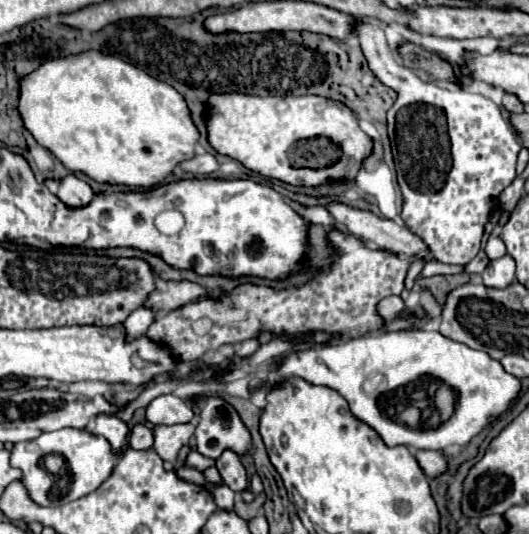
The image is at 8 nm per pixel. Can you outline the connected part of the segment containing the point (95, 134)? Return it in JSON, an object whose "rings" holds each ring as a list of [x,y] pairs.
{"rings":[[[97,51],[43,61],[33,73],[21,77],[17,109],[33,139],[47,147],[67,169],[113,185],[147,189],[159,185],[179,161],[193,157],[199,139],[185,99],[171,85],[149,77],[135,65]]]}

